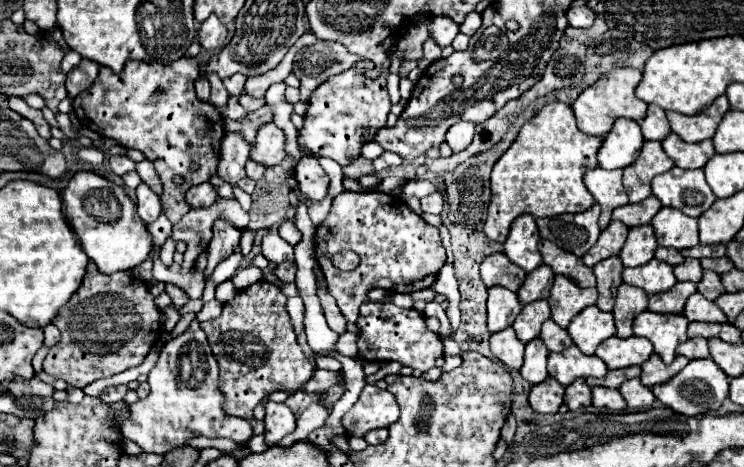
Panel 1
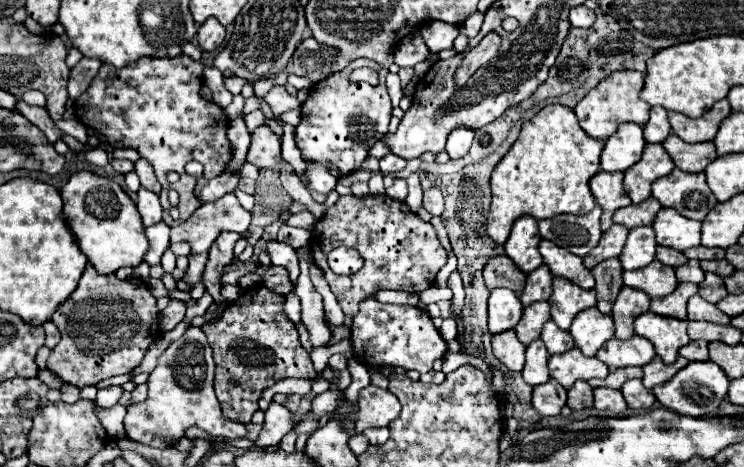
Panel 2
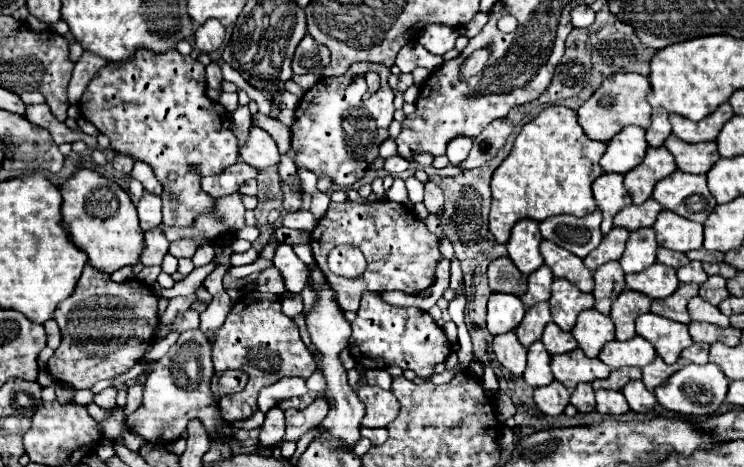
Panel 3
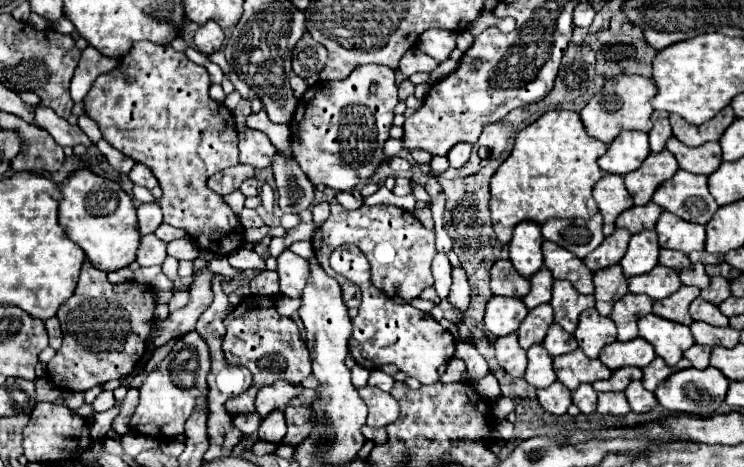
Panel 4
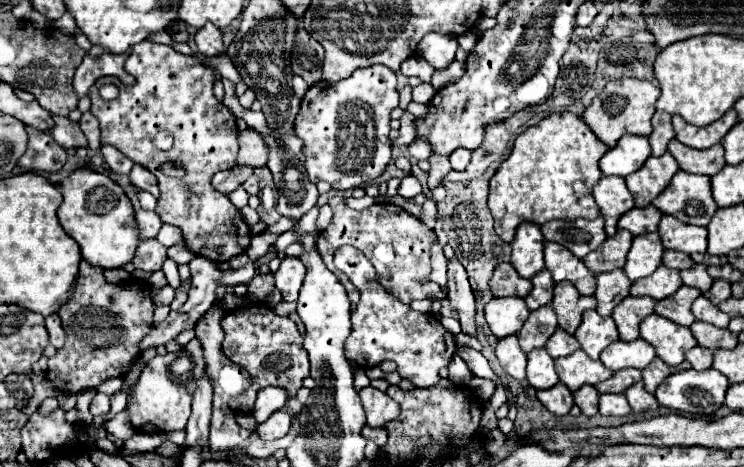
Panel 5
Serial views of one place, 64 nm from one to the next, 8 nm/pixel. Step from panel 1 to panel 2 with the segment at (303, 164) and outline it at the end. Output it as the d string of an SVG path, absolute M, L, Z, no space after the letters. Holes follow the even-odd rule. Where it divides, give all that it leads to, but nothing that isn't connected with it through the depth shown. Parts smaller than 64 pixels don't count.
M306 162L306 172L304 172L306 180L308 180L308 188L316 190L320 194L328 194L334 190L336 186L336 178L330 176L330 172L322 166L322 164L314 164L314 162Z

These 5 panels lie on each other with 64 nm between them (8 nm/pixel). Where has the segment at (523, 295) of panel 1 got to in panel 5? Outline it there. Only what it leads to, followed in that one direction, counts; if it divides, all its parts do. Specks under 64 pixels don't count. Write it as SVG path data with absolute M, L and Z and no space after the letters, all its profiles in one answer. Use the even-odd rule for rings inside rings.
M548 270L538 272L538 274L532 278L532 286L534 286L532 292L524 298L526 306L528 306L530 310L536 310L536 308L540 308L540 306L544 306L544 304L550 304L550 300L552 300L552 290L554 290L554 280L552 280L550 272L548 272Z

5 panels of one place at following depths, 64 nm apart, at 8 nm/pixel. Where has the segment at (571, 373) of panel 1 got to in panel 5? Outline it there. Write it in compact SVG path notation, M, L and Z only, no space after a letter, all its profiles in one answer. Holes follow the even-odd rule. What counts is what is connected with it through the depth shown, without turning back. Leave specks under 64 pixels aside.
M576 350L570 356L562 356L556 360L556 372L560 376L560 382L566 384L572 392L576 392L584 384L598 384L608 380L612 372L600 364L600 360L588 358L582 350Z

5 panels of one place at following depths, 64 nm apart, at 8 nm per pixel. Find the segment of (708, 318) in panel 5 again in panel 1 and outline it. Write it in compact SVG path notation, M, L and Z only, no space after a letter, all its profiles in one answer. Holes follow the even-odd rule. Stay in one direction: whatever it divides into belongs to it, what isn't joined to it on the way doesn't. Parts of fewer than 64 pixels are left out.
M698 292L688 298L686 308L684 308L684 316L690 322L694 322L694 320L696 322L726 322L724 312L714 302L700 296Z

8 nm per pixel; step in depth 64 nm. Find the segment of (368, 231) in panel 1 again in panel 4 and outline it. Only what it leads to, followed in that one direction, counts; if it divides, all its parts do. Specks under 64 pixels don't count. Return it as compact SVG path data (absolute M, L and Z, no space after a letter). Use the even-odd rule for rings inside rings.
M332 204L330 218L320 228L316 228L312 236L312 248L316 252L316 260L326 270L326 274L340 284L344 304L348 308L358 308L360 306L359 287L354 282L338 276L328 264L328 256L338 244L354 244L362 248L372 268L372 284L388 296L398 294L406 300L412 300L418 298L424 288L434 284L432 270L430 270L432 260L436 256L434 232L426 230L414 218L412 212L408 212L408 220L406 220L406 212L402 212L402 208L398 206L378 204L378 206L360 206L358 210L346 210L340 204Z

